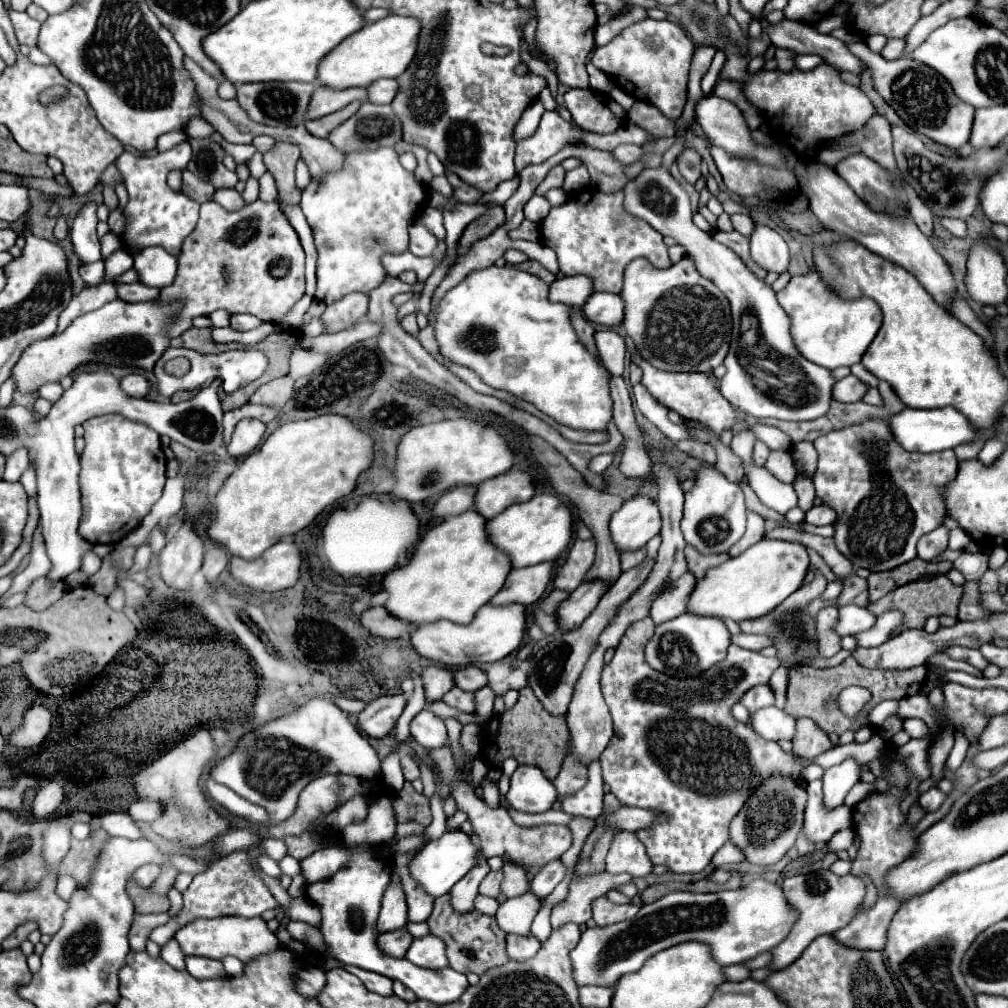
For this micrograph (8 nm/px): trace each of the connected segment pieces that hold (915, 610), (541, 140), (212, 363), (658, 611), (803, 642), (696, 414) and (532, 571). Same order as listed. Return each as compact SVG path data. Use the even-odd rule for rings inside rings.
M940 575L940 577L934 577L930 581L912 581L912 583L906 583L902 587L898 587L896 591L888 593L886 597L870 603L866 609L870 613L874 613L876 617L880 617L884 611L888 609L898 609L904 613L904 619L902 619L902 625L898 629L894 629L892 637L898 635L900 631L904 629L924 629L924 623L928 617L936 615L950 615L950 617L956 617L958 613L958 603L960 603L960 597L962 597L962 587L956 587L946 575Z
M544 111L542 115L542 121L536 129L536 133L524 141L520 141L516 145L516 157L514 157L514 163L516 163L516 171L522 171L524 167L528 165L536 165L536 163L544 163L546 159L550 159L552 155L556 155L558 151L562 151L566 145L588 145L588 147L594 147L594 149L604 149L604 151L614 151L620 143L634 143L634 145L646 145L648 141L652 141L652 137L642 131L640 127L636 125L622 125L618 131L614 133L608 133L608 135L600 135L600 133L590 133L590 131L584 131L580 129L576 123L568 123L564 121L558 111ZM634 139L634 141L632 141ZM640 139L640 141L636 141Z
M166 349L164 351L164 355L158 359L158 363L156 363L156 367L154 367L154 377L156 377L156 391L160 393L160 395L164 395L164 397L168 397L168 393L176 393L176 391L194 391L194 389L198 389L198 387L202 387L202 385L208 385L208 383L212 383L212 381L220 381L222 383L222 389L226 391L226 393L232 393L232 391L236 391L236 389L240 389L240 387L244 387L244 385L248 385L248 383L252 383L254 379L258 379L262 373L264 373L264 369L266 369L266 355L264 353L260 353L258 349L238 349L238 351L224 351L224 353L218 353L218 355L214 355L214 353L210 353L210 355L202 355L202 353L198 353L198 351L192 351L192 349ZM174 357L186 357L188 361L190 361L190 371L184 375L184 377L180 377L180 379L176 379L176 377L168 377L166 373L164 373L164 363L168 361L168 359L174 359Z
M686 571L680 579L668 583L668 587L664 587L658 593L658 599L650 603L650 617L652 617L654 625L662 625L664 621L670 621L684 613L684 603L688 599L688 591L692 591L694 583L696 583L694 573Z
M816 575L812 583L800 587L796 593L792 593L780 607L776 607L776 611L772 611L766 617L754 619L754 621L744 621L740 623L740 629L744 633L760 633L760 635L770 635L778 641L778 659L782 661L782 665L802 665L806 659L816 657L818 655L818 645L816 645L816 625L812 621L812 617L806 611L806 605L816 599L820 595L820 589L826 587L826 579L824 575Z
M632 355L632 361L640 365L640 369L644 371L642 375L642 383L648 387L648 391L668 409L680 413L684 419L696 419L706 423L708 427L712 427L716 433L722 433L722 429L732 427L736 421L734 409L730 407L730 403L720 395L716 379L712 379L710 375L704 373L668 373L668 371L660 371L656 367L652 367L648 361L644 361L640 355Z
M552 561L524 567L520 571L512 569L502 589L488 603L494 603L494 605L512 605L512 603L532 605L536 603L552 579L552 569L554 569Z

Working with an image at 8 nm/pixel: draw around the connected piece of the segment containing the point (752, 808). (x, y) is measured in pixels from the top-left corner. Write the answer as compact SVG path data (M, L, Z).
M772 779L772 783L764 783L760 791L752 793L744 809L736 815L730 825L730 841L744 851L750 863L772 865L794 845L796 835L802 831L804 805L806 791L798 783L792 783L792 779Z

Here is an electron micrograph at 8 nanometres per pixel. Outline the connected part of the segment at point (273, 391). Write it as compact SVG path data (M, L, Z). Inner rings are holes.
M280 377L280 379L274 379L266 385L262 385L252 397L250 401L252 403L274 403L274 405L284 405L288 401L288 397L292 395L292 385L294 381L290 377Z

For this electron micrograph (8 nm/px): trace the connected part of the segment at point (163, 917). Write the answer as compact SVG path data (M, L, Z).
M154 913L154 915L138 915L134 917L134 923L132 923L132 929L130 929L130 949L132 951L144 951L146 947L146 941L148 941L148 935L154 927L158 925L164 925L170 917L166 913Z

